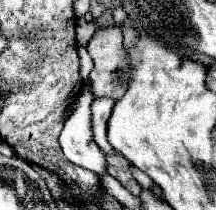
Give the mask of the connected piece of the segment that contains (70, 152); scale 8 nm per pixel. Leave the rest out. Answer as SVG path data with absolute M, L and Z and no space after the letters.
M84 82L82 94L78 96L74 110L64 122L64 128L60 132L60 148L62 154L76 166L82 166L94 174L106 172L106 158L100 154L100 148L96 146L92 138L92 126L90 126L90 104L92 104L92 92L90 82Z

